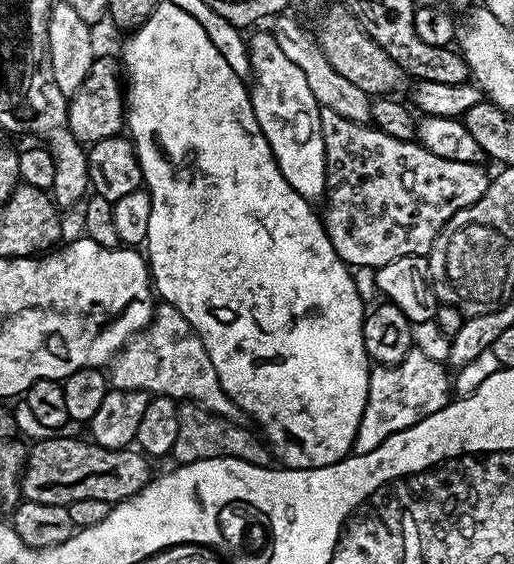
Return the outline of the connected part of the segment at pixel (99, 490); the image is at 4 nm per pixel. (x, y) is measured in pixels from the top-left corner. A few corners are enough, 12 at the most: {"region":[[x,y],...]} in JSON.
{"region":[[44,436],[23,497],[125,502],[150,481],[139,449]]}

